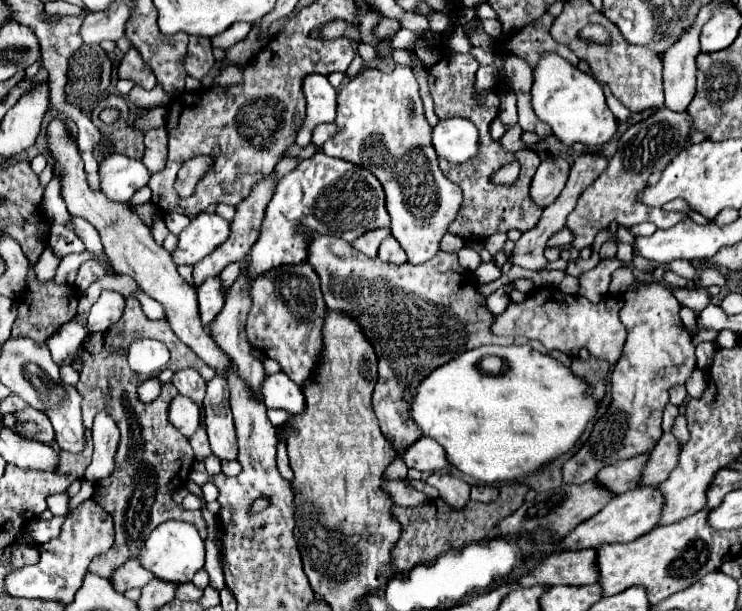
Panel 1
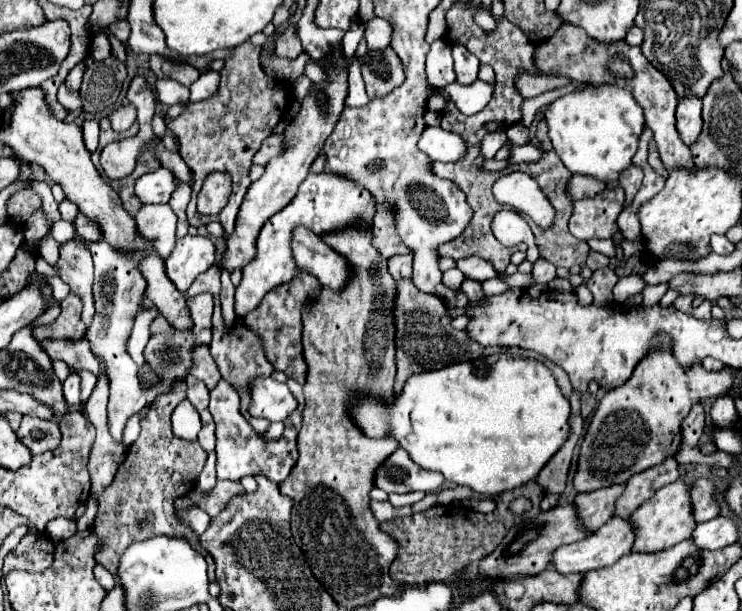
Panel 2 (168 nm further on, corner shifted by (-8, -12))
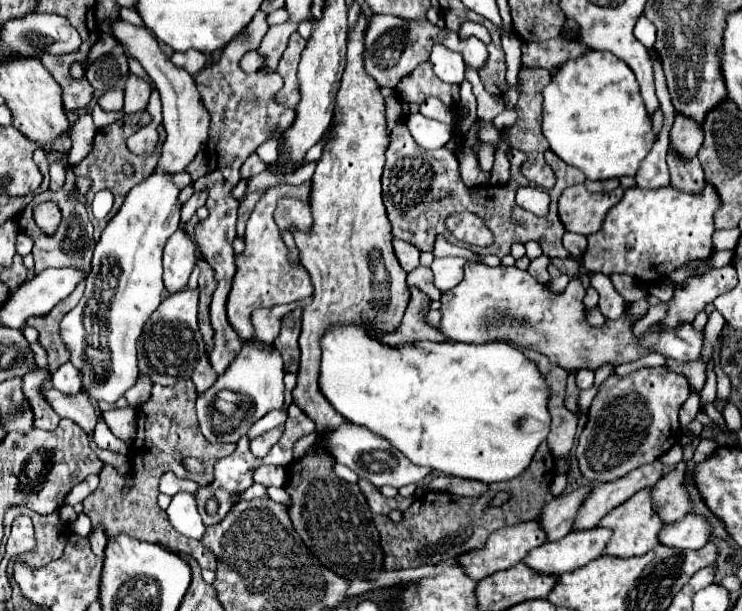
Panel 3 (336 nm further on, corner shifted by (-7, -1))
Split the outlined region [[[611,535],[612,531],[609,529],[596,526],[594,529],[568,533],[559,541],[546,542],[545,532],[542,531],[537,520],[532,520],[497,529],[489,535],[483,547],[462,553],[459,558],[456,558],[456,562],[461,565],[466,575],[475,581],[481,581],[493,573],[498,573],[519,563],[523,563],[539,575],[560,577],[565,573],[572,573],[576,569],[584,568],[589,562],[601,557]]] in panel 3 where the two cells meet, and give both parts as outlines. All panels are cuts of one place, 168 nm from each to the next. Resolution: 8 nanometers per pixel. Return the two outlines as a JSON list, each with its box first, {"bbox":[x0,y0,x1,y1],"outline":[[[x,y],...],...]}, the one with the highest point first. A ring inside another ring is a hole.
[{"bbox":[456,520,546,581],"outline":[[[537,520],[518,523],[508,527],[497,529],[489,535],[487,542],[480,549],[475,549],[462,553],[456,562],[461,565],[462,570],[467,576],[470,576],[475,581],[481,581],[493,573],[498,573],[504,569],[511,568],[519,563],[522,563],[527,553],[533,548],[539,547],[546,542],[546,534],[538,524]]]},{"bbox":[522,526,612,577],"outline":[[[597,526],[594,529],[574,531],[559,541],[545,542],[543,545],[533,548],[524,557],[522,563],[539,575],[560,577],[565,573],[572,573],[576,569],[584,568],[589,562],[601,557],[611,535],[612,531],[609,529],[598,528]]]}]

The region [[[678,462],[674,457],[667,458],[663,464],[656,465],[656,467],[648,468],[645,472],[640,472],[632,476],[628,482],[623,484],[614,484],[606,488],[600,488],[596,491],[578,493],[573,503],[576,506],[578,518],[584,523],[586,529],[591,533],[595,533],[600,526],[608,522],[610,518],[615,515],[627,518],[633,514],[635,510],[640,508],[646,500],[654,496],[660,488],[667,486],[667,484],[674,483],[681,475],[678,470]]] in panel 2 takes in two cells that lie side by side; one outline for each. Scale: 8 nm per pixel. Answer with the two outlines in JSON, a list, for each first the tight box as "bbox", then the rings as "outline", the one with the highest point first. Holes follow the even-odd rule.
[{"bbox":[615,457,681,518],"outline":[[[670,457],[664,460],[663,464],[632,476],[628,482],[625,482],[624,495],[620,496],[616,502],[615,515],[622,518],[629,517],[646,500],[652,498],[660,488],[674,483],[681,476],[678,472],[678,465],[675,458]]]},{"bbox":[573,484,626,533],"outline":[[[614,484],[596,491],[578,493],[573,503],[578,518],[586,529],[595,533],[600,526],[615,516],[616,502],[624,495],[626,484]]]}]

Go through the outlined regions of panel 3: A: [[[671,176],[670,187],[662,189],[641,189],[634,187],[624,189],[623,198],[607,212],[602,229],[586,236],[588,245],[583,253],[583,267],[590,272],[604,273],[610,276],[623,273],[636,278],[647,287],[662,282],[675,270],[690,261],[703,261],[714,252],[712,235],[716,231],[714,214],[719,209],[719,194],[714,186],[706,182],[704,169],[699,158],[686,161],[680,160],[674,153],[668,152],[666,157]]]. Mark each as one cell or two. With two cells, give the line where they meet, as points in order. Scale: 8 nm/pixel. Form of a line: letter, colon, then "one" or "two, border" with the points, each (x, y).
A: two, border (706, 182), (698, 194), (683, 192), (670, 186)

